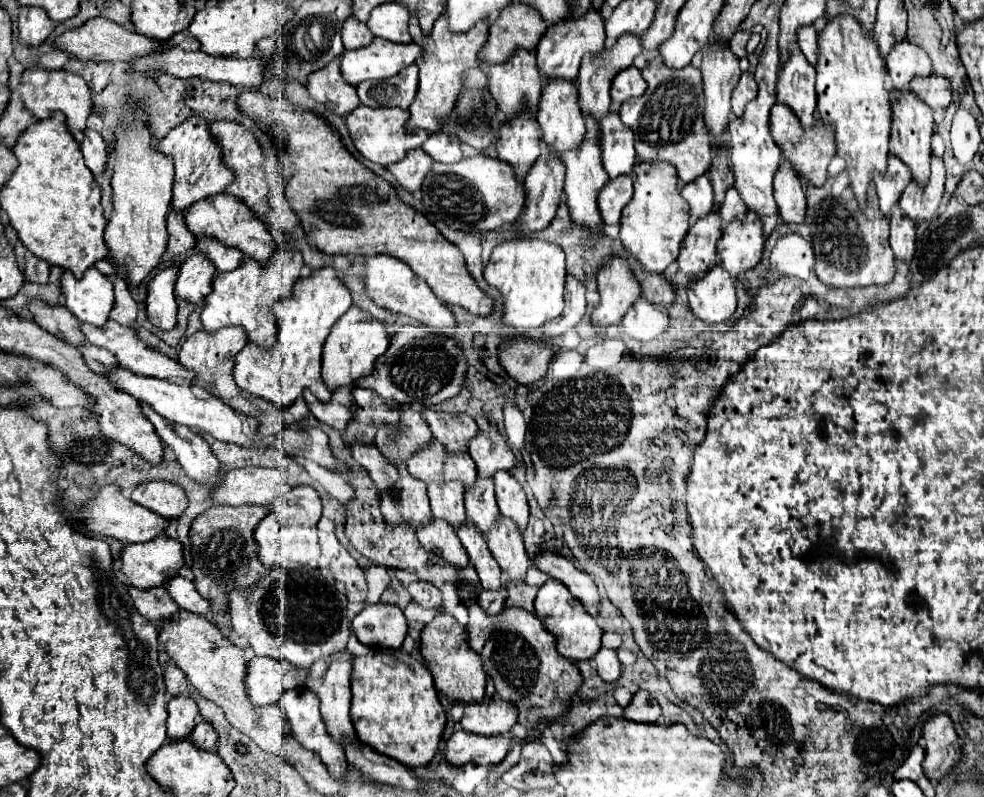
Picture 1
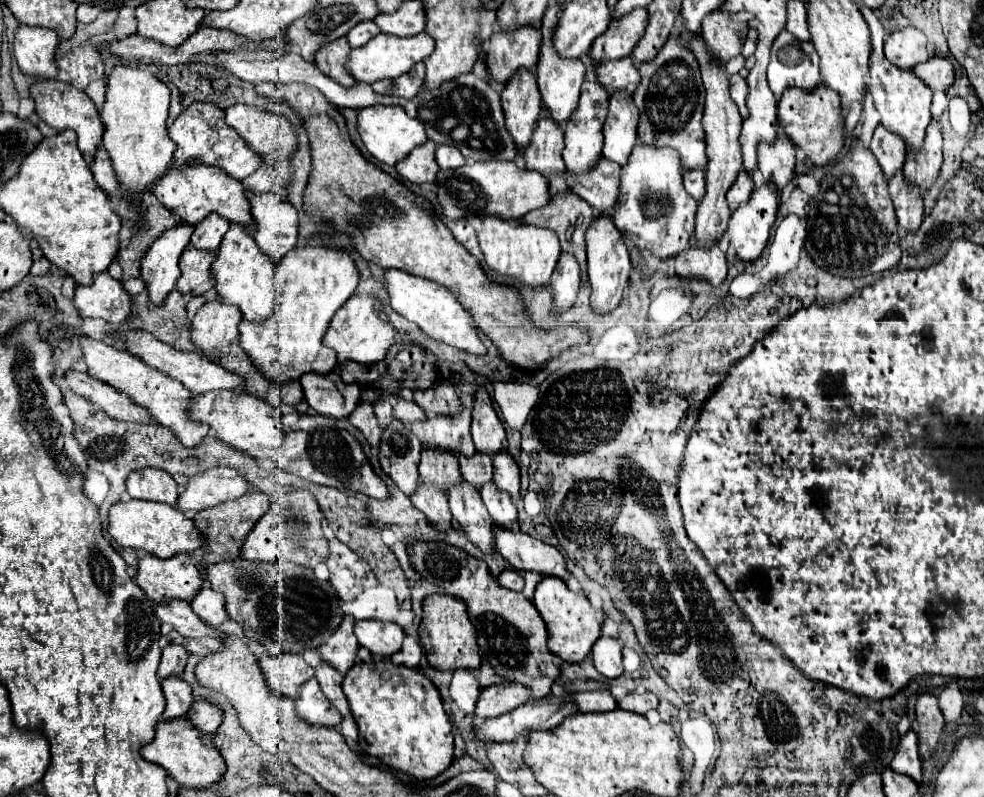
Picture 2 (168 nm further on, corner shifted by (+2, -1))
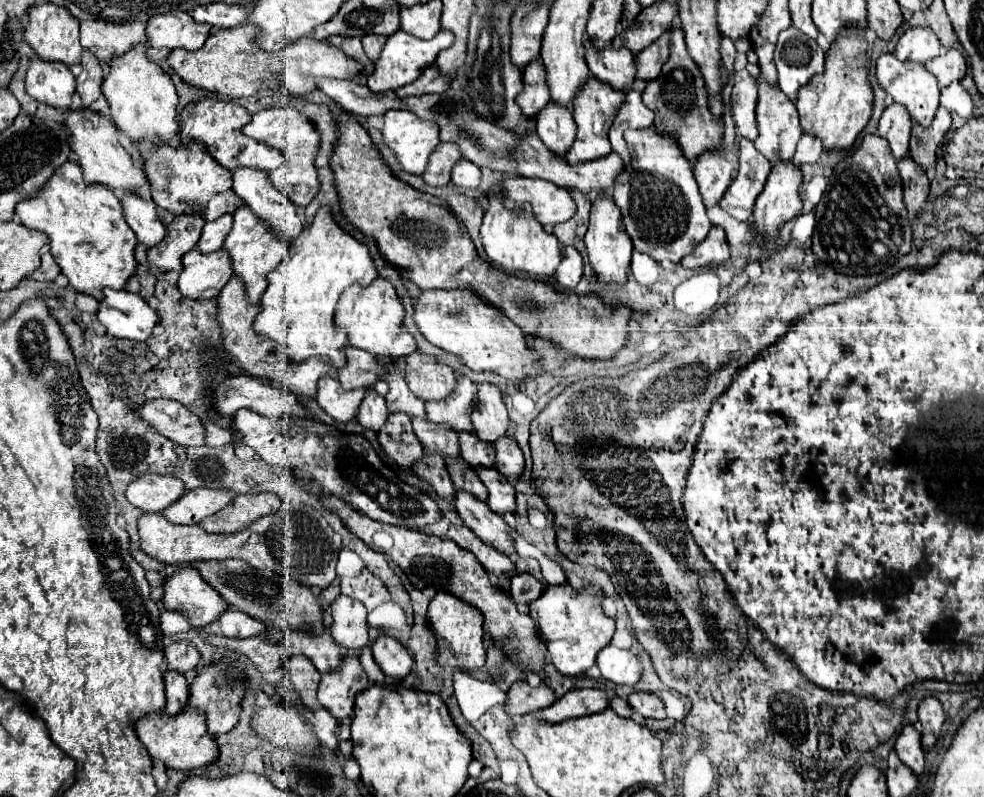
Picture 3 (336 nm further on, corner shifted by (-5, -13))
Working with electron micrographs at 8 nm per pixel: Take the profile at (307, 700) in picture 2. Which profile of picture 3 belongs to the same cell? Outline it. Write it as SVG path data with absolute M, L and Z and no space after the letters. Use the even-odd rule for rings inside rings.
M358 653L346 655L334 669L322 675L318 687L318 701L326 707L336 719L352 715L354 697L370 687L366 669L360 663Z

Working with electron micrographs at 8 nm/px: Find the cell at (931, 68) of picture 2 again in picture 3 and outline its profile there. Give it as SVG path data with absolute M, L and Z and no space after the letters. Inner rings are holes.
M946 49L942 51L942 55L930 59L926 63L926 69L936 75L940 87L946 87L966 75L966 59L958 49Z

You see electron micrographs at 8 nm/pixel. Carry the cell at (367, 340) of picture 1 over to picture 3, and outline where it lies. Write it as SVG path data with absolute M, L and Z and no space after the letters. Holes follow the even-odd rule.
M374 279L368 287L360 287L354 283L350 289L344 291L336 305L336 327L344 329L352 347L364 349L372 355L392 355L394 359L410 355L416 351L416 339L402 329L404 323L404 305L396 295L394 285L388 279Z

